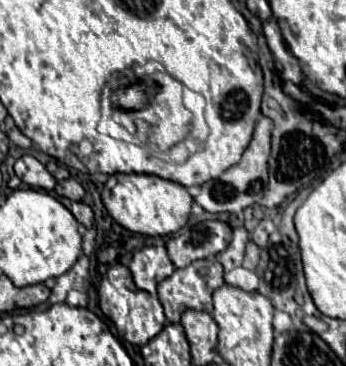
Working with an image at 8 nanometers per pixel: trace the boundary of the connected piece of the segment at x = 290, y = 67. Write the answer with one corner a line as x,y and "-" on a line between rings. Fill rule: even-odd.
273,18
263,24
263,34
267,38
267,46
269,46
269,50
271,50
273,58
275,58
275,68
281,74
281,78
283,80
291,80
295,84
301,84
303,76
301,76
299,60
289,52
287,44
283,42
279,24

